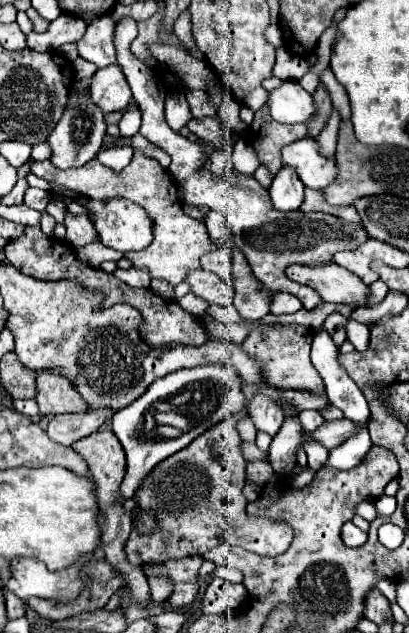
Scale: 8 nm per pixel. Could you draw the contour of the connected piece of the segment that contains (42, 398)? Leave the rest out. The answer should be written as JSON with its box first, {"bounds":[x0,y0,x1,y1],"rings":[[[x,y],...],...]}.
{"bounds":[36,371,90,417],"rings":[[[36,371],[36,403],[42,417],[54,417],[58,413],[84,413],[90,409],[68,377],[50,371]]]}

